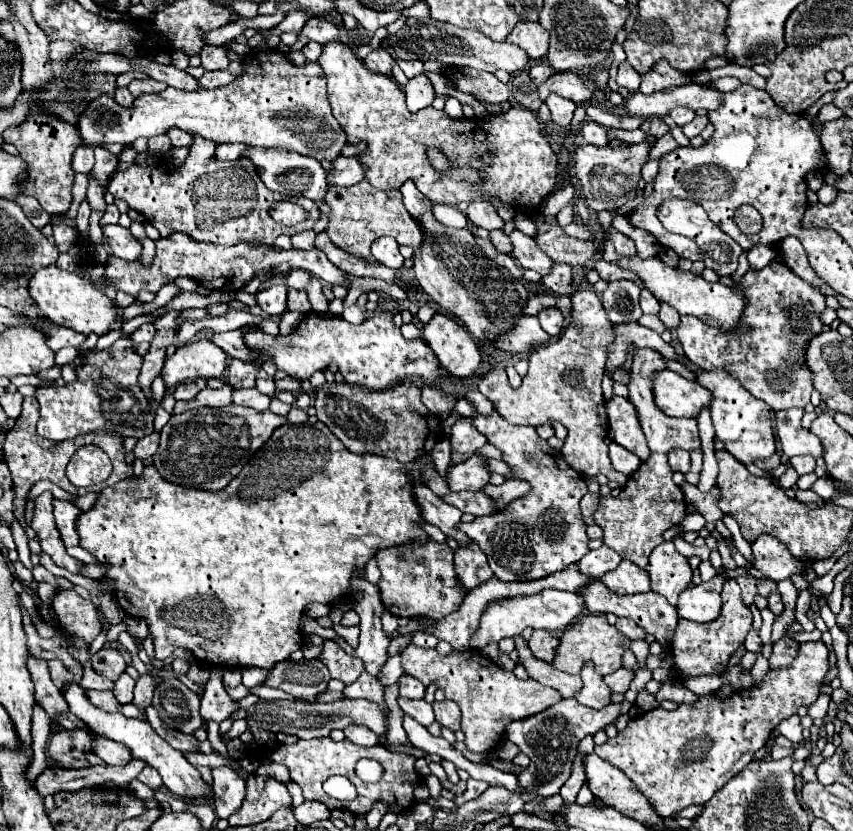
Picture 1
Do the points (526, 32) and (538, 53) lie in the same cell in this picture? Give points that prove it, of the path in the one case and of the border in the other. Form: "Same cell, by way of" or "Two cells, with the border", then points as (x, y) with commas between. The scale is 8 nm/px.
Same cell, by way of (530, 43)

